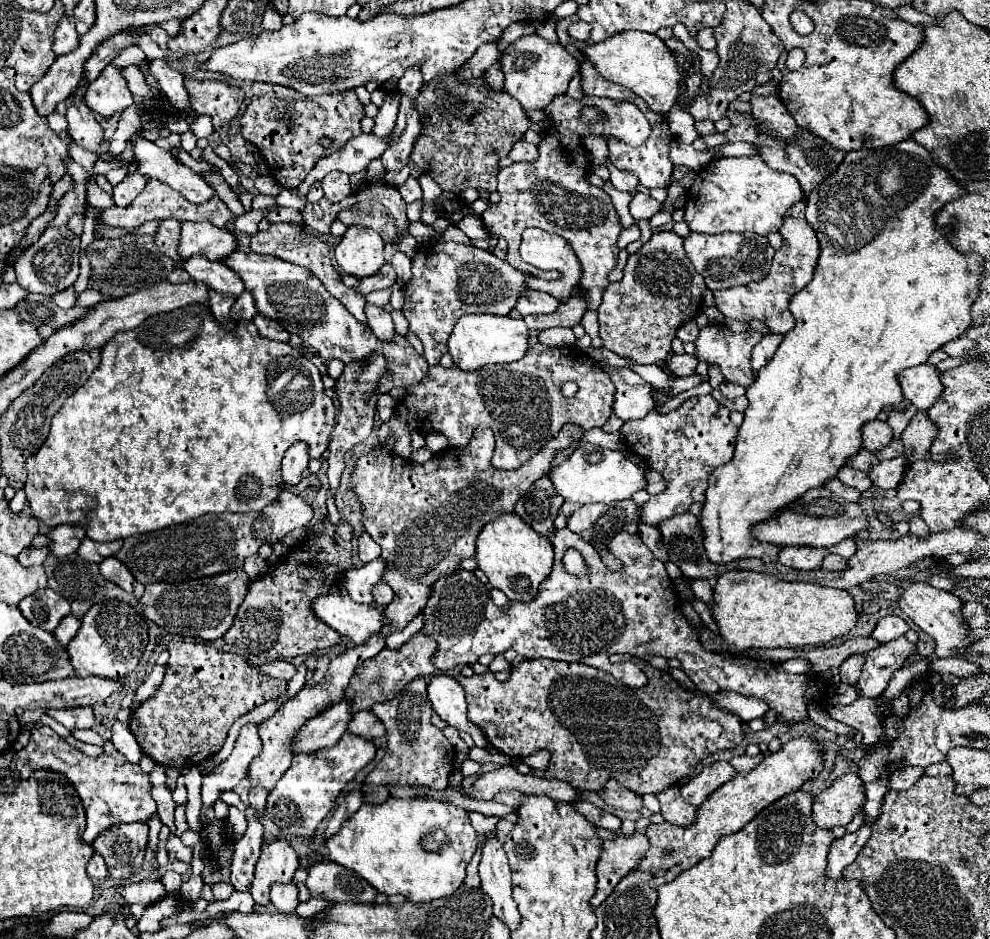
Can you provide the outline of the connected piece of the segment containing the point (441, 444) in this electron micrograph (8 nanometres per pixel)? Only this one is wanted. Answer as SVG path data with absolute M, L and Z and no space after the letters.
M430 432L425 435L425 443L426 446L433 452L437 453L438 451L442 451L449 445L449 441L441 433Z

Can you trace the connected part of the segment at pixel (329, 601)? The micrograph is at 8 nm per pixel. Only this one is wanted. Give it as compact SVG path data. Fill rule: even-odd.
M332 585L330 593L316 597L312 603L312 613L342 637L360 645L380 629L382 615L372 605L354 603L342 585Z

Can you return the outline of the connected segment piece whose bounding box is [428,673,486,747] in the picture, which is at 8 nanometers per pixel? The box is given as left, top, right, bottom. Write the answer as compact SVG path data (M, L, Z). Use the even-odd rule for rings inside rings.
M434 675L428 683L428 699L432 709L458 731L466 731L472 735L478 747L486 747L486 737L478 725L474 725L466 715L466 693L462 685L452 675Z

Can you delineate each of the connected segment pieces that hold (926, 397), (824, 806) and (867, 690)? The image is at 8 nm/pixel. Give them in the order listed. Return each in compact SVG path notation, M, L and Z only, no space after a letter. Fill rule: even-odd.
M922 363L922 365L902 371L898 375L898 383L902 387L904 399L922 411L930 409L930 405L934 405L934 401L942 393L938 371L930 363Z
M844 773L814 799L814 823L824 829L848 825L866 803L866 789L858 773Z
M900 637L896 641L880 645L878 649L868 651L862 677L860 677L862 699L880 697L888 687L894 671L900 669L904 661L910 657L910 653L914 651L916 651L916 645L910 643L906 637Z

